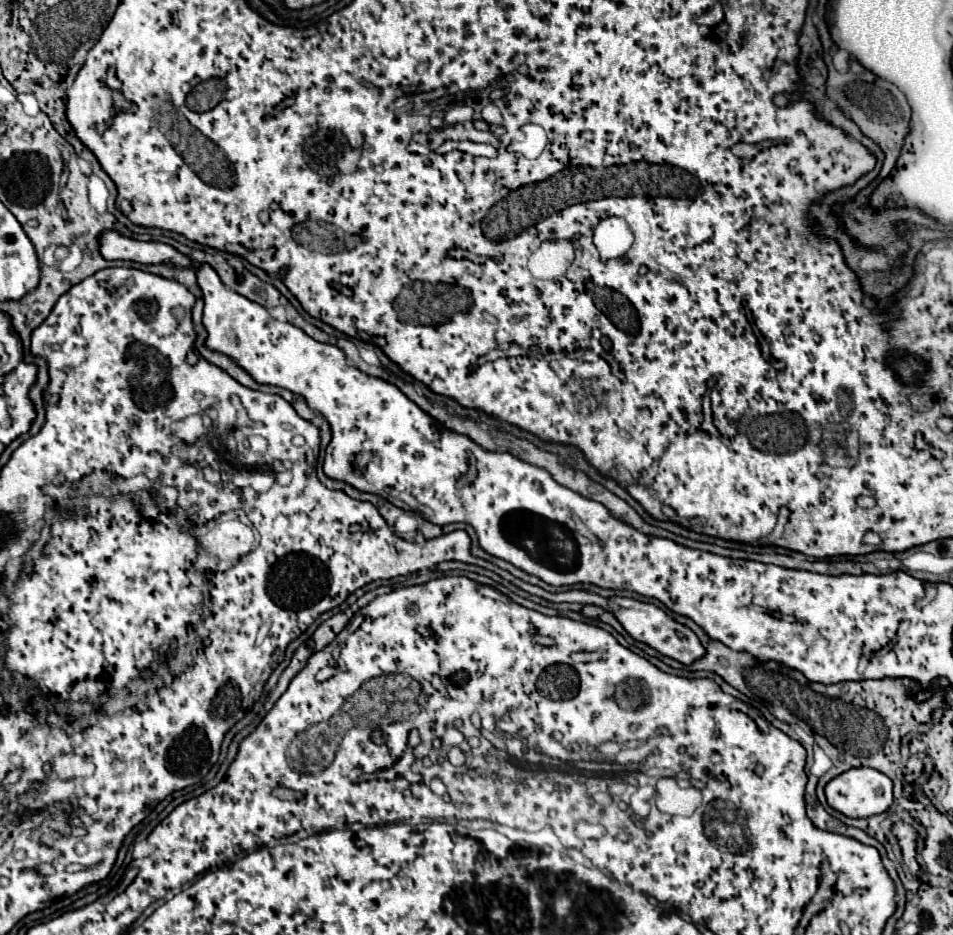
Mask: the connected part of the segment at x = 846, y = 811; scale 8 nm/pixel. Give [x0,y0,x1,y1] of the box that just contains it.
[826,768,892,818]

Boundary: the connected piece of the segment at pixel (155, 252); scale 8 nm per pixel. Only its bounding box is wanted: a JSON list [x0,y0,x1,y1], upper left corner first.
[100,232,190,266]

